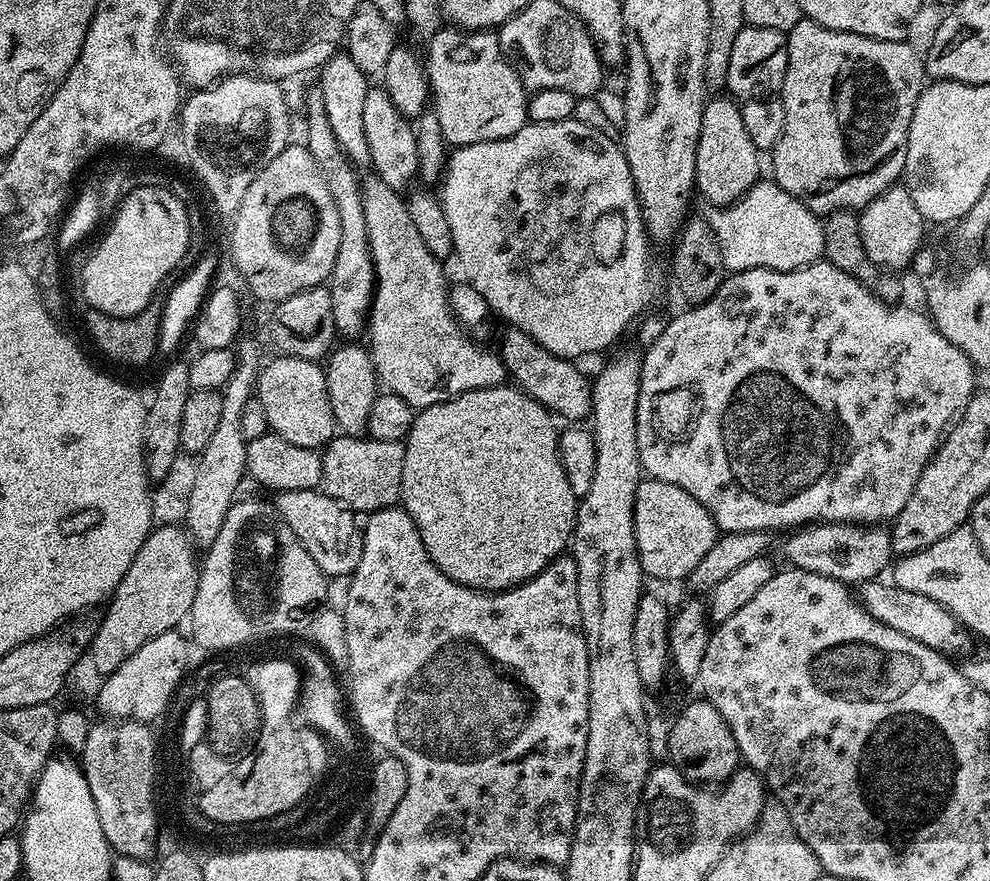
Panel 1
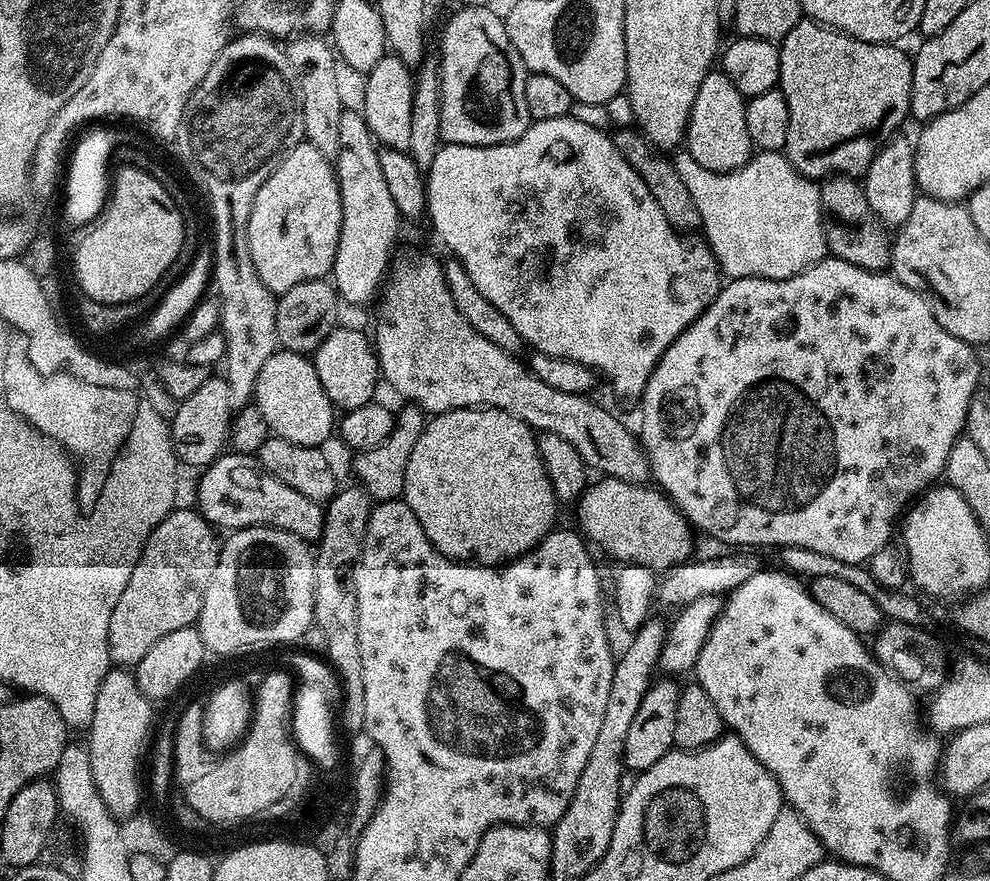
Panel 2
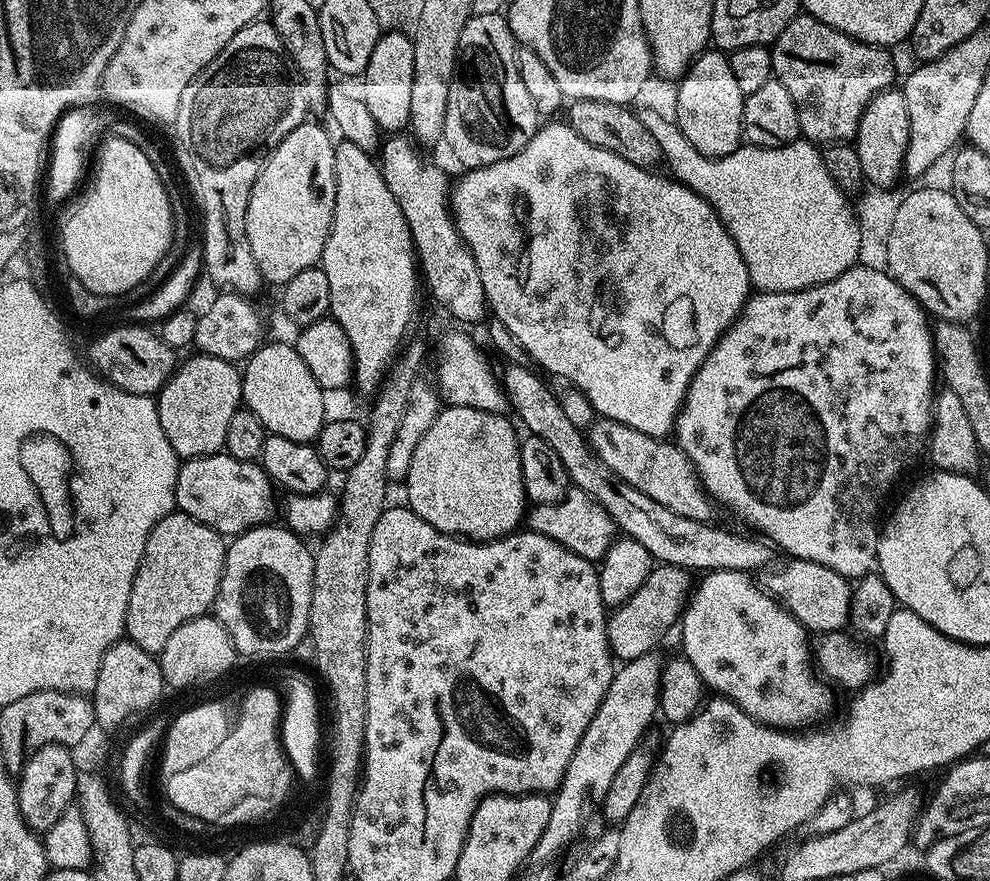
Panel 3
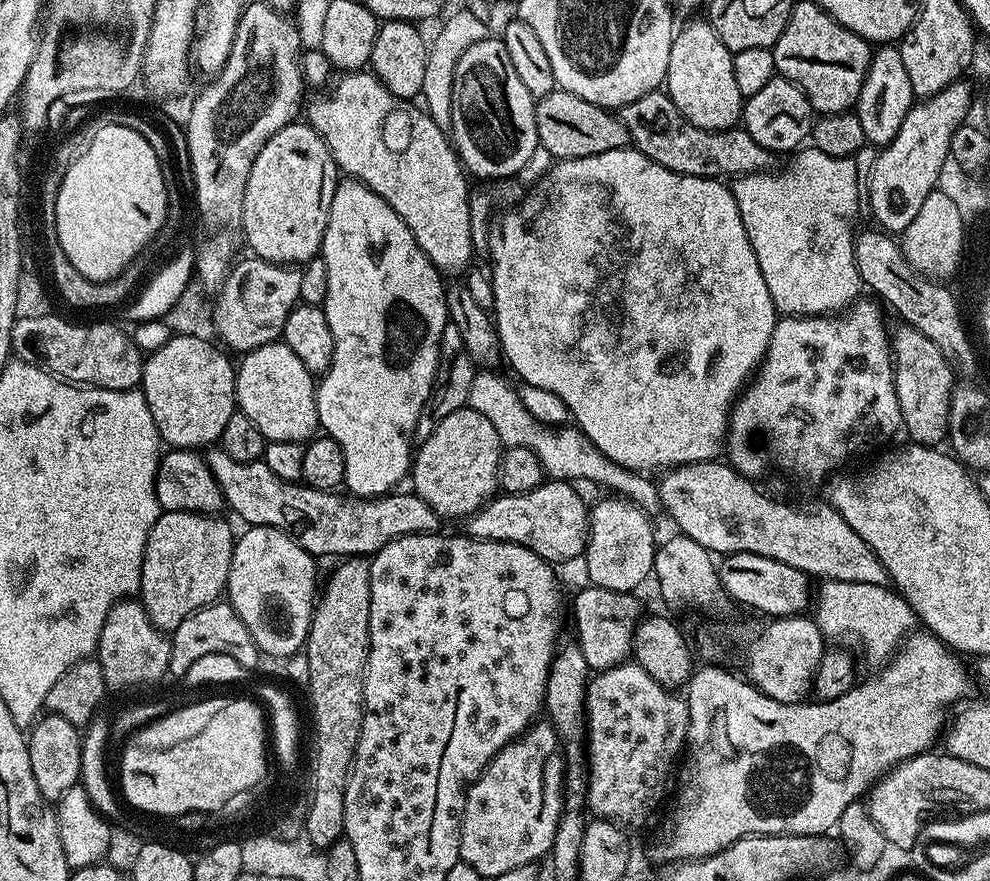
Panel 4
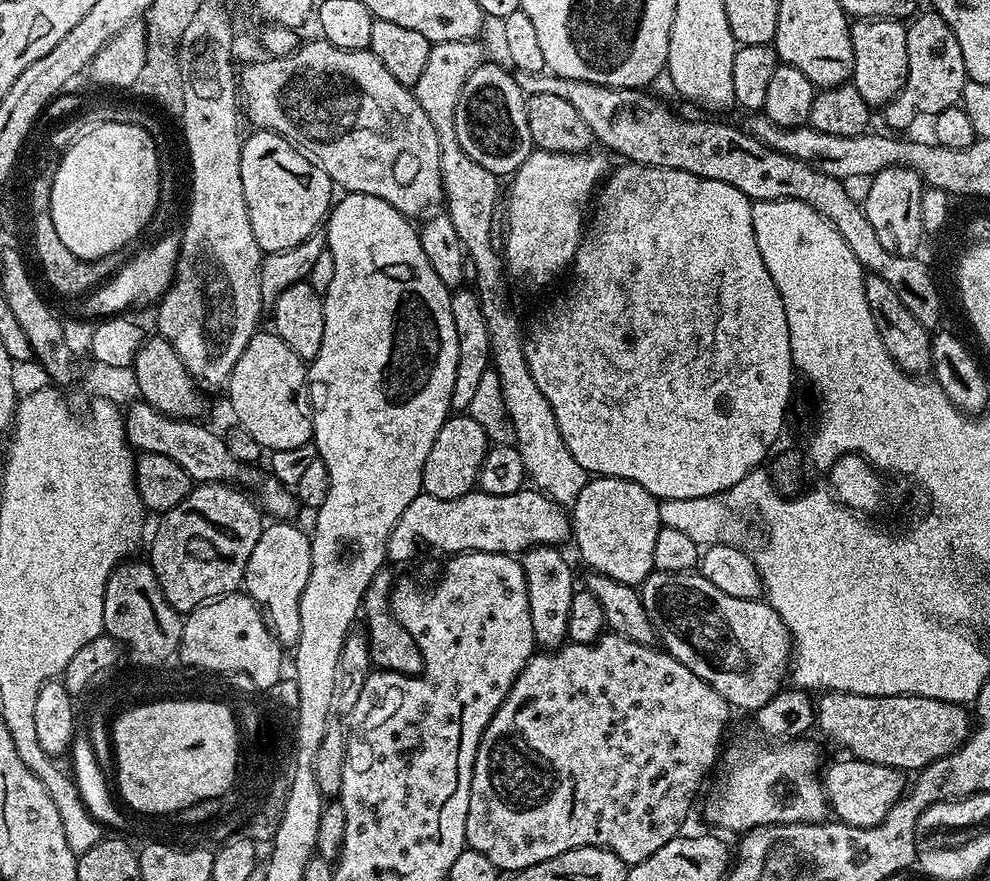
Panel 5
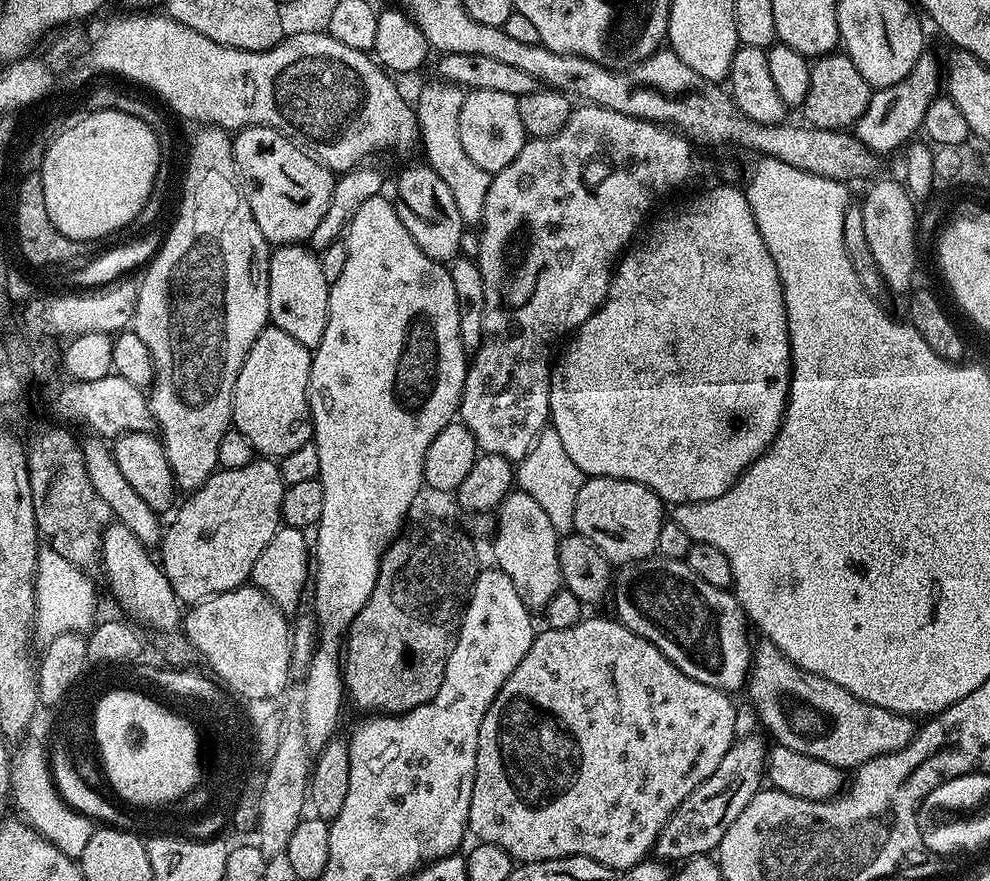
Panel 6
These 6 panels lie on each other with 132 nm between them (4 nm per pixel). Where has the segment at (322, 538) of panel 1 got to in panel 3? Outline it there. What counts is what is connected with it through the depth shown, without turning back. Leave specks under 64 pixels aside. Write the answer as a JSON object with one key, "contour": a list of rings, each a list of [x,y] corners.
{"contour":[[[227,454],[215,456],[198,456],[183,461],[176,479],[176,508],[190,518],[210,526],[210,530],[220,533],[225,538],[235,538],[249,528],[258,528],[261,524],[269,523],[273,519],[272,511],[277,511],[278,500],[272,497],[274,485],[264,473],[259,463],[251,460],[239,460]]]}

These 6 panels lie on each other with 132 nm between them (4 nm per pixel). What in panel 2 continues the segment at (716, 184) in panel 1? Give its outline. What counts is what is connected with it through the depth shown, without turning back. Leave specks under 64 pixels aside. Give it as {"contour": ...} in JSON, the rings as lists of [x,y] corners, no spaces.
{"contour":[[[713,70],[702,78],[686,133],[686,150],[698,166],[706,166],[706,170],[715,172],[732,172],[754,155],[754,145],[746,130],[745,103],[746,97],[734,86],[734,82],[730,82],[723,70]]]}

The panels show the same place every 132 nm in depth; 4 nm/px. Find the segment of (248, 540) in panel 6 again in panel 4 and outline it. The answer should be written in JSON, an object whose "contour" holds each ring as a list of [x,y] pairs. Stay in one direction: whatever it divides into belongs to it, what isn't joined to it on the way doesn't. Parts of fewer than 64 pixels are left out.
{"contour":[[[161,511],[160,517],[148,535],[146,550],[142,558],[142,578],[138,599],[143,604],[150,622],[165,634],[176,631],[190,614],[204,608],[207,604],[217,603],[225,595],[232,561],[234,531],[221,517],[216,514],[202,512],[166,512]]]}

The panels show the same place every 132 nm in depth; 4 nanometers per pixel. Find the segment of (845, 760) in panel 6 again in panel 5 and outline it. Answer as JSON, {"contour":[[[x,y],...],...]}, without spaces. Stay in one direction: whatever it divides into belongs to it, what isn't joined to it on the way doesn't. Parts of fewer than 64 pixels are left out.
{"contour":[[[825,691],[816,704],[815,727],[832,744],[845,748],[849,757],[882,766],[898,768],[912,774],[925,768],[930,762],[946,758],[968,741],[968,733],[974,727],[969,709],[962,704],[942,702],[938,698],[921,696],[863,696],[849,692]]]}

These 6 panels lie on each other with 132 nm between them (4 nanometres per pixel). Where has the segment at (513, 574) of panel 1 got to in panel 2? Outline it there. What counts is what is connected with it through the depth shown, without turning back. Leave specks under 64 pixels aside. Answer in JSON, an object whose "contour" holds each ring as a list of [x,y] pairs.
{"contour":[[[459,408],[433,415],[425,423],[422,438],[414,442],[410,462],[406,462],[402,499],[414,510],[414,518],[426,530],[426,538],[443,556],[499,566],[525,556],[553,531],[558,501],[542,466],[536,438],[537,433],[526,422],[497,408]]]}

